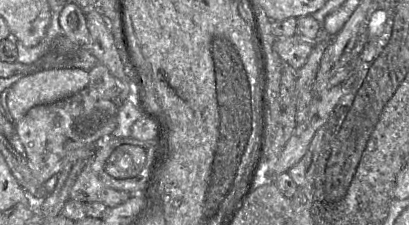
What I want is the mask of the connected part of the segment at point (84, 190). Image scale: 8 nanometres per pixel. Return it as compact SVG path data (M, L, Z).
M90 163L84 167L71 191L70 199L86 202L101 202L108 208L124 203L130 193L107 186L91 169Z

